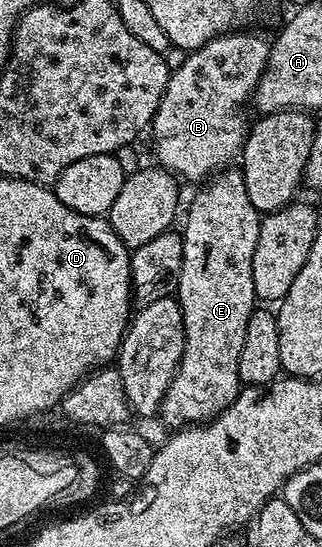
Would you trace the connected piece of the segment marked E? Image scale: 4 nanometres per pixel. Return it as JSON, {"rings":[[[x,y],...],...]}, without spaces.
{"rings":[[[223,168],[205,184],[199,185],[197,190],[198,195],[191,200],[190,207],[187,210],[185,207],[184,218],[186,214],[186,223],[180,226],[180,233],[182,235],[182,267],[180,268],[180,280],[178,281],[176,297],[184,316],[184,352],[182,353],[178,370],[174,373],[172,384],[164,396],[160,411],[160,419],[162,418],[163,424],[170,426],[169,428],[185,428],[191,424],[205,424],[220,412],[224,412],[224,408],[228,408],[228,404],[232,404],[235,398],[237,398],[240,389],[238,380],[240,348],[244,348],[244,332],[248,329],[248,316],[252,316],[252,312],[256,308],[254,285],[252,284],[252,256],[256,248],[256,240],[260,236],[262,218],[258,209],[252,204],[252,200],[248,200],[248,192],[244,188],[244,176],[241,169]]]}

